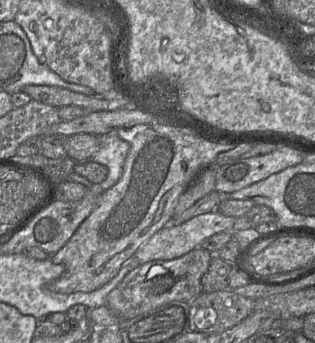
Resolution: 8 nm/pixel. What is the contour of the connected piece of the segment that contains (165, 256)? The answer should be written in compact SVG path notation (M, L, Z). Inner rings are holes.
M214 210L181 223L169 223L134 253L139 264L155 260L172 260L200 247L201 243L214 234L231 232L235 217L228 217Z

